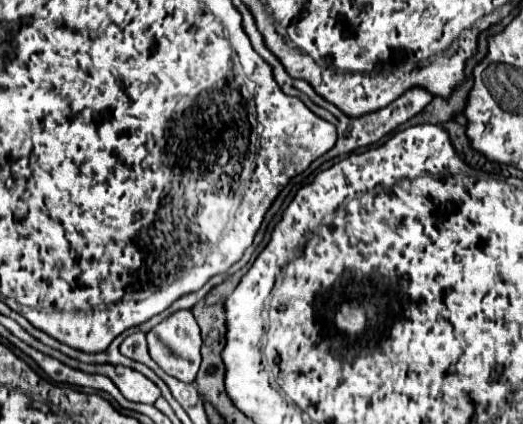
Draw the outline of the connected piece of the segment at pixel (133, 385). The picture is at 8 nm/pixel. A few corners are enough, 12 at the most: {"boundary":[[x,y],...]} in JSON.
{"boundary":[[49,347],[73,369],[109,377],[129,401],[151,403],[159,387],[123,365],[81,363]]}

